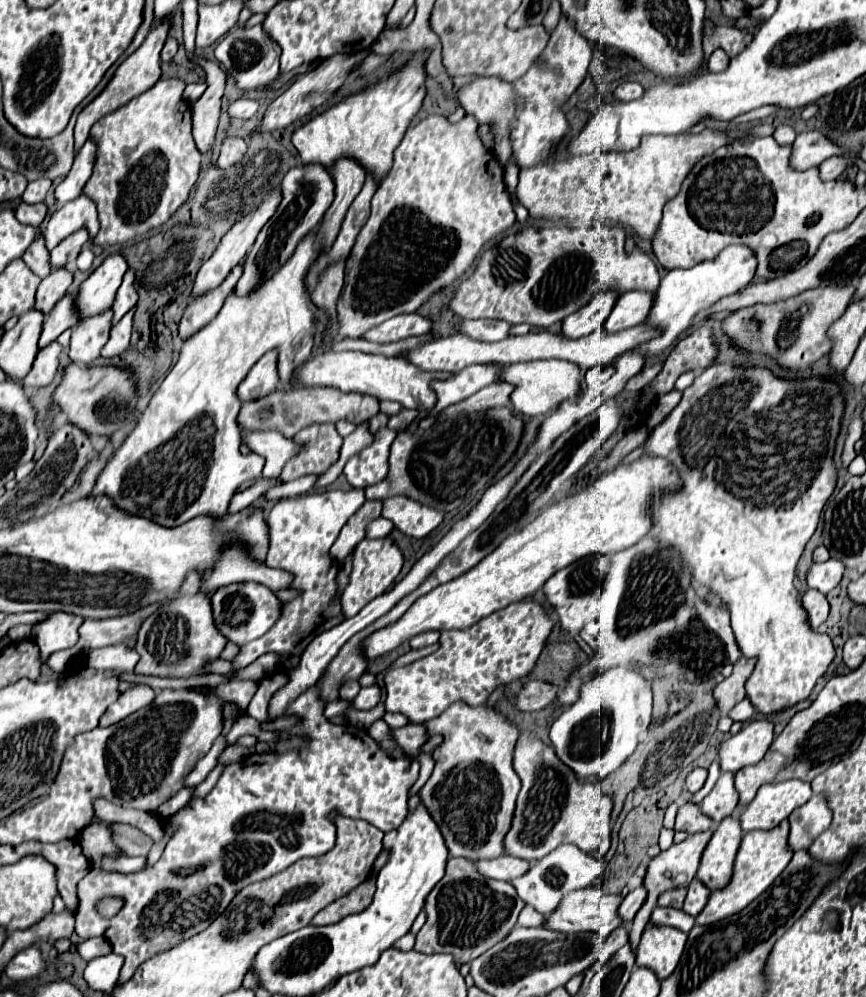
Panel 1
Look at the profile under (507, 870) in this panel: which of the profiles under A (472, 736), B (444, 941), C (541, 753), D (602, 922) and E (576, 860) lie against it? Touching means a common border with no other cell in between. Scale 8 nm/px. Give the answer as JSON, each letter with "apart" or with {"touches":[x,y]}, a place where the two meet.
{"A":{"touches":[489,858]},"B":{"touches":[488,877]},"C":{"touches":[518,857]},"D":"apart","E":{"touches":[521,874]}}

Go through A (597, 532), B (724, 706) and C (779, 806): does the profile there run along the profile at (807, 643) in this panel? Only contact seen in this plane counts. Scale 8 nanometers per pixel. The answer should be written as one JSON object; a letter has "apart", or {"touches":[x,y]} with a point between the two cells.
{"A":{"touches":[666,489]},"B":{"touches":[750,673]},"C":"apart"}

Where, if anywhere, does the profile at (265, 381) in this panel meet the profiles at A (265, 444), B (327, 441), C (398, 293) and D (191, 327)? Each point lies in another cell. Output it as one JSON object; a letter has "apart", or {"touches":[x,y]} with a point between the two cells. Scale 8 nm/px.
{"A":"apart","B":"apart","C":"apart","D":"apart"}

